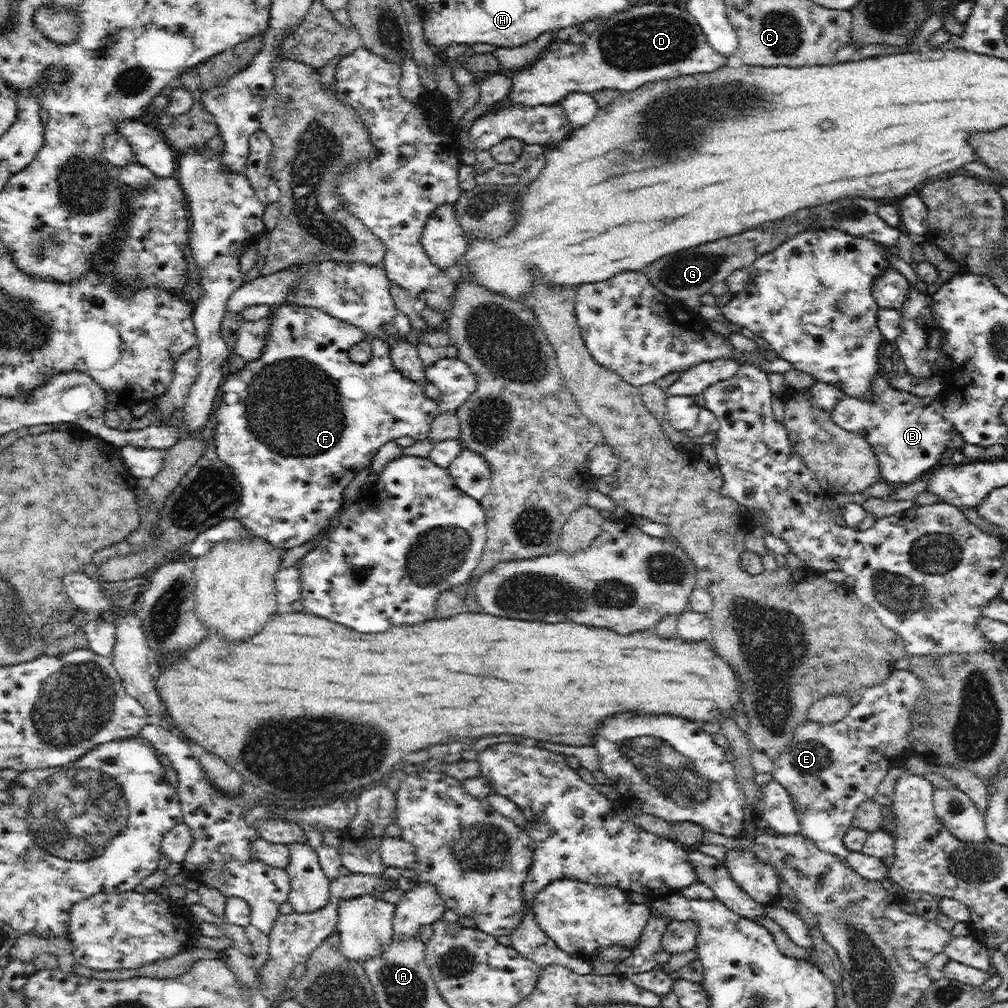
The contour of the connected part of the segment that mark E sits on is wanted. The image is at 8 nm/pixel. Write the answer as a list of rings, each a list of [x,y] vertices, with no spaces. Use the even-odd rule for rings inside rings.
[[[894,669],[890,676],[876,686],[864,687],[858,704],[854,704],[848,714],[834,724],[820,724],[807,720],[796,726],[792,743],[784,748],[780,756],[773,760],[772,776],[774,781],[786,788],[792,797],[792,804],[800,821],[799,833],[814,842],[814,845],[826,853],[844,859],[848,867],[854,869],[863,878],[881,881],[888,878],[889,869],[882,859],[864,855],[861,852],[850,852],[844,847],[844,836],[852,825],[856,808],[866,799],[872,799],[876,794],[880,782],[892,766],[903,766],[910,756],[916,756],[911,736],[911,722],[915,719],[915,712],[926,713],[923,708],[925,696],[924,681],[908,670]]]

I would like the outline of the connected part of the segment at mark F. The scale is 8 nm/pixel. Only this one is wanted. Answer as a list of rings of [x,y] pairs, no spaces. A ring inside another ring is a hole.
[[[282,304],[282,308],[274,310],[272,313],[271,327],[269,328],[266,344],[263,351],[260,353],[260,358],[248,362],[242,370],[237,370],[229,374],[224,382],[224,386],[219,389],[220,395],[216,399],[215,411],[218,419],[216,426],[215,446],[218,458],[226,463],[234,473],[234,476],[239,480],[242,488],[241,504],[237,510],[237,518],[247,528],[251,529],[253,536],[258,536],[263,540],[267,540],[272,545],[284,551],[292,549],[294,546],[300,546],[308,540],[322,533],[324,527],[330,522],[330,518],[338,512],[338,508],[343,504],[342,493],[346,486],[352,482],[352,478],[363,468],[370,467],[374,454],[390,440],[396,438],[412,437],[415,441],[424,440],[429,437],[431,423],[439,414],[445,412],[454,412],[459,406],[466,403],[466,400],[476,391],[477,380],[473,371],[465,364],[464,361],[458,358],[447,358],[441,356],[441,359],[433,365],[426,368],[426,380],[424,383],[416,383],[416,380],[410,380],[404,377],[404,374],[398,372],[394,367],[390,355],[390,346],[377,336],[367,336],[362,329],[356,325],[350,324],[345,320],[340,320],[330,313],[320,310],[319,308],[298,306],[296,304]],[[363,340],[370,341],[372,358],[366,364],[356,364],[350,360],[348,350]],[[424,384],[434,384],[440,391],[438,394],[442,396],[440,402],[430,400],[425,393]]]

